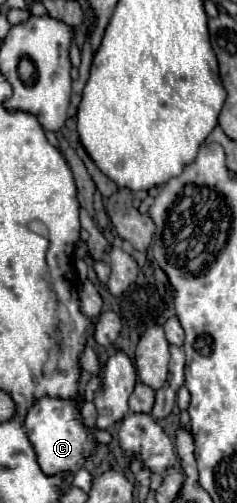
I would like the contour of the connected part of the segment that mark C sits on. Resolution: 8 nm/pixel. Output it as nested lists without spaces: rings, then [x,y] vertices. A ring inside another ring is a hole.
[[[41,398],[37,400],[31,410],[27,412],[25,426],[29,428],[29,440],[35,446],[39,466],[45,474],[53,476],[59,472],[73,472],[79,470],[85,462],[85,456],[95,450],[95,438],[91,430],[77,420],[81,410],[79,400],[55,400],[55,398]]]

